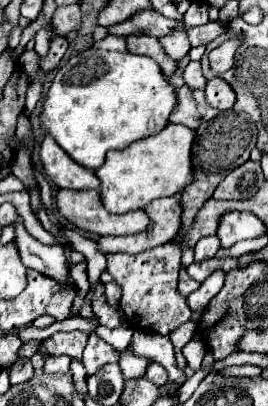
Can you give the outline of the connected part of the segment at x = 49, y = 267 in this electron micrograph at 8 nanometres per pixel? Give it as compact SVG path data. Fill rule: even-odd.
M16 228L16 244L26 268L42 272L60 284L74 284L74 280L68 274L64 250L60 244L46 246L32 238L26 232L26 228Z

